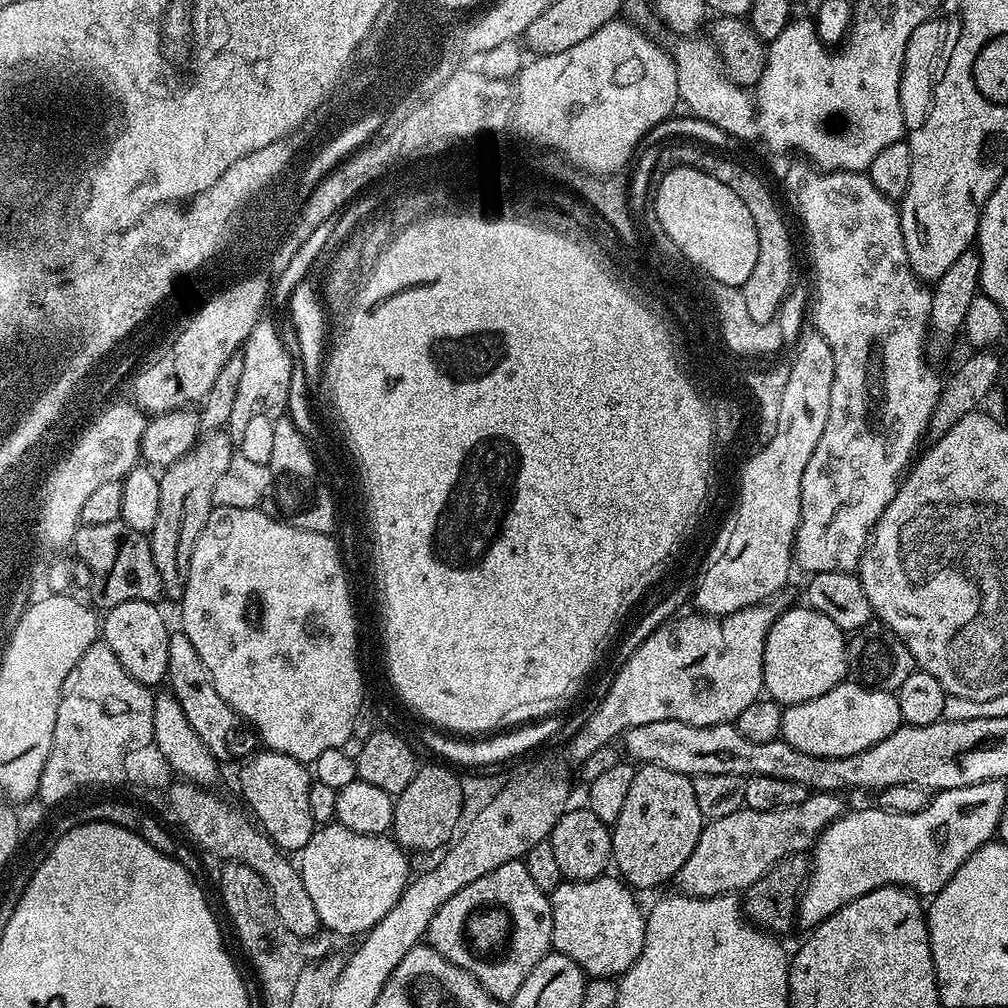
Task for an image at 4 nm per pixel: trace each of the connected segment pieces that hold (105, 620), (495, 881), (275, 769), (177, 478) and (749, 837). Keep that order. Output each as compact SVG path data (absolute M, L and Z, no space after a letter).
M151 600L122 602L107 609L102 616L102 638L110 646L110 650L114 650L118 662L122 662L122 670L126 670L126 674L130 674L130 678L134 678L139 684L149 686L165 683L170 658L170 627L168 628L163 614L156 607Z
M511 860L448 899L434 914L426 940L442 958L470 973L493 998L511 1002L530 970L552 948L549 893L534 886L524 863Z
M260 750L245 764L248 765L240 772L240 792L249 804L247 807L255 823L277 848L288 854L299 853L318 827L310 814L310 786L314 777L305 761L295 760L281 752Z
M224 430L201 435L181 460L159 473L158 518L154 521L150 539L154 566L158 566L164 596L172 602L179 601L184 594L194 542L198 542L198 534L202 534L214 507L214 486L218 486L218 481L222 479L222 474L226 474L234 458L231 439L233 437Z
M812 792L808 797L794 806L775 808L774 810L754 810L750 807L739 808L734 814L726 814L726 818L709 820L705 823L698 838L698 846L694 846L694 854L686 858L686 866L674 877L675 883L680 883L679 891L685 896L722 896L736 894L748 888L762 874L766 874L780 860L787 856L804 854L838 817L844 815L846 805L840 801L839 795L830 792Z

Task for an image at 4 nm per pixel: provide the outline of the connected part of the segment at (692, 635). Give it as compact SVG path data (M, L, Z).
M765 602L755 604L749 608L738 610L734 614L726 614L725 616L709 616L707 614L695 614L696 616L684 616L681 620L673 619L660 625L660 628L653 631L652 634L628 658L623 665L618 668L611 677L612 685L608 688L608 693L600 700L597 708L591 709L591 716L580 730L566 744L568 756L573 762L579 762L590 758L590 754L594 754L594 750L609 747L613 743L612 739L619 737L626 730L630 730L634 726L642 726L646 722L666 722L673 720L674 722L686 722L690 726L714 726L715 724L731 724L737 718L738 714L742 714L742 710L746 710L746 706L750 706L750 702L761 699L764 692L764 651L766 650L766 634L770 630L770 626L778 615L778 608L775 603Z

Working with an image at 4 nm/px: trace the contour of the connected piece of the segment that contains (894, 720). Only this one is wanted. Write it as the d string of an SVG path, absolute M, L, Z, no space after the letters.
M845 682L834 686L834 690L826 690L826 694L822 694L822 698L810 698L810 702L787 705L784 708L780 734L787 744L794 746L794 750L802 750L802 754L842 758L850 754L858 754L862 750L882 742L882 738L890 738L890 734L894 734L894 730L898 730L900 727L902 727L902 719L897 693L866 688L855 682Z

